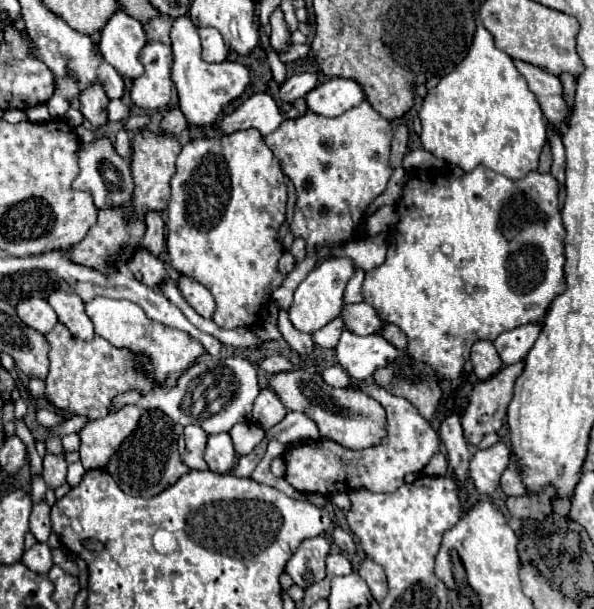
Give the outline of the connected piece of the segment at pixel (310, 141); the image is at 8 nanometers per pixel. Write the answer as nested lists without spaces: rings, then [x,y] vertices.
[[[365,100],[343,112],[341,116],[335,118],[325,118],[315,112],[307,112],[295,120],[283,120],[281,126],[263,136],[265,144],[273,152],[273,156],[279,160],[283,174],[293,182],[297,200],[295,200],[295,210],[293,218],[289,222],[289,230],[293,232],[295,238],[305,240],[307,256],[319,254],[323,248],[335,248],[349,244],[353,240],[367,238],[367,228],[365,228],[365,208],[385,192],[389,178],[393,174],[393,168],[389,166],[389,156],[391,156],[391,140],[393,140],[393,128],[391,122],[385,120],[381,114],[377,114]]]

